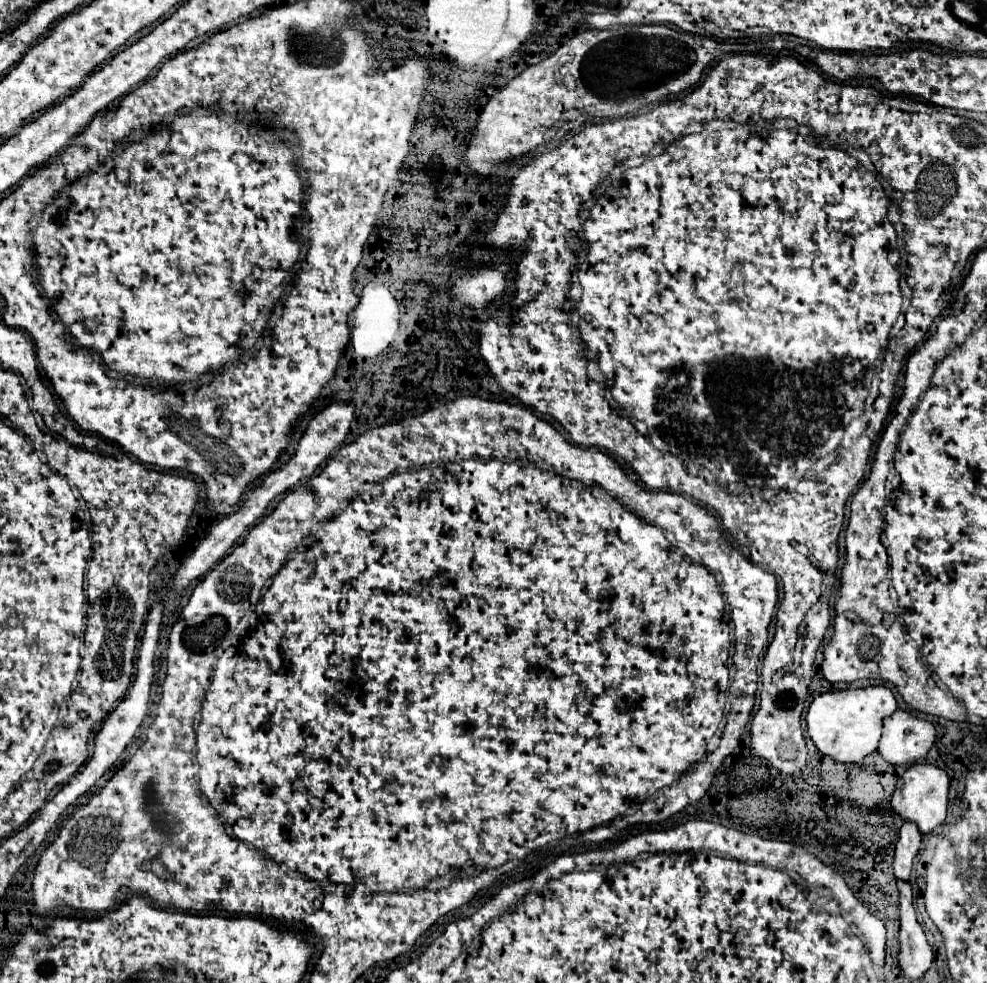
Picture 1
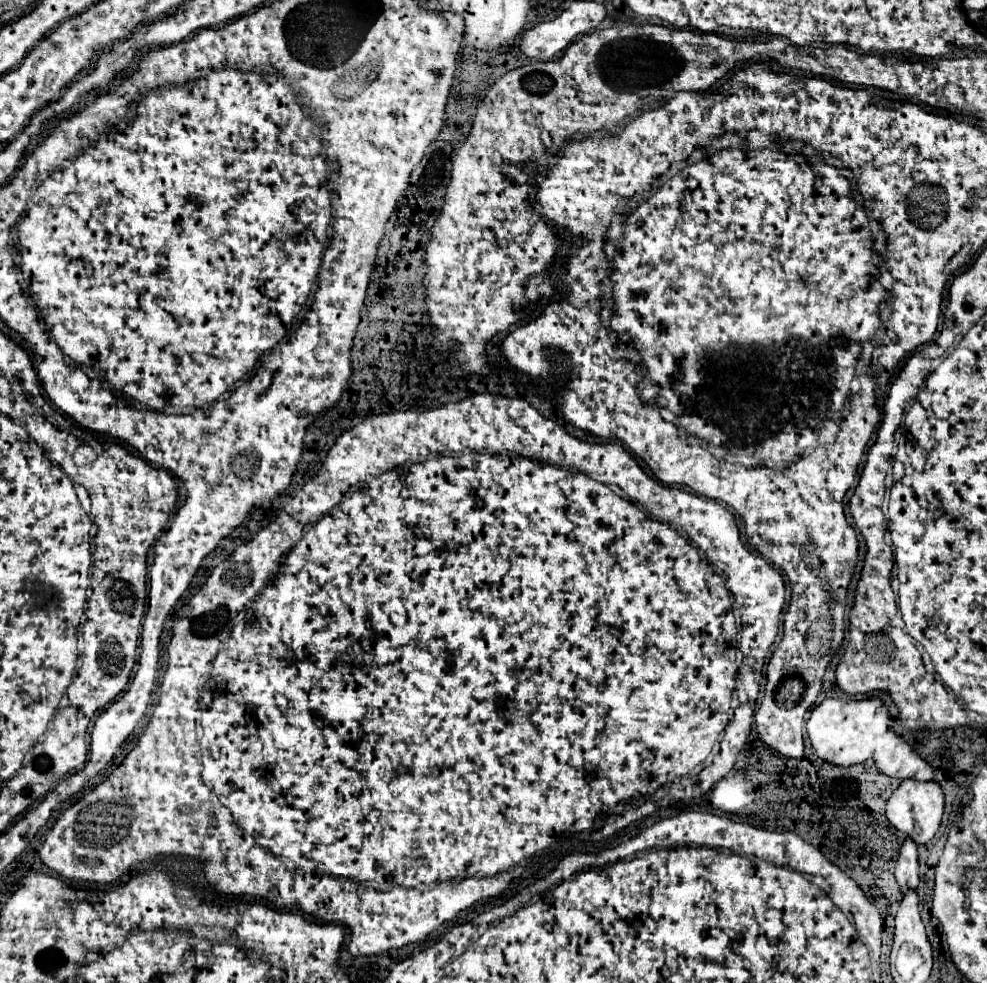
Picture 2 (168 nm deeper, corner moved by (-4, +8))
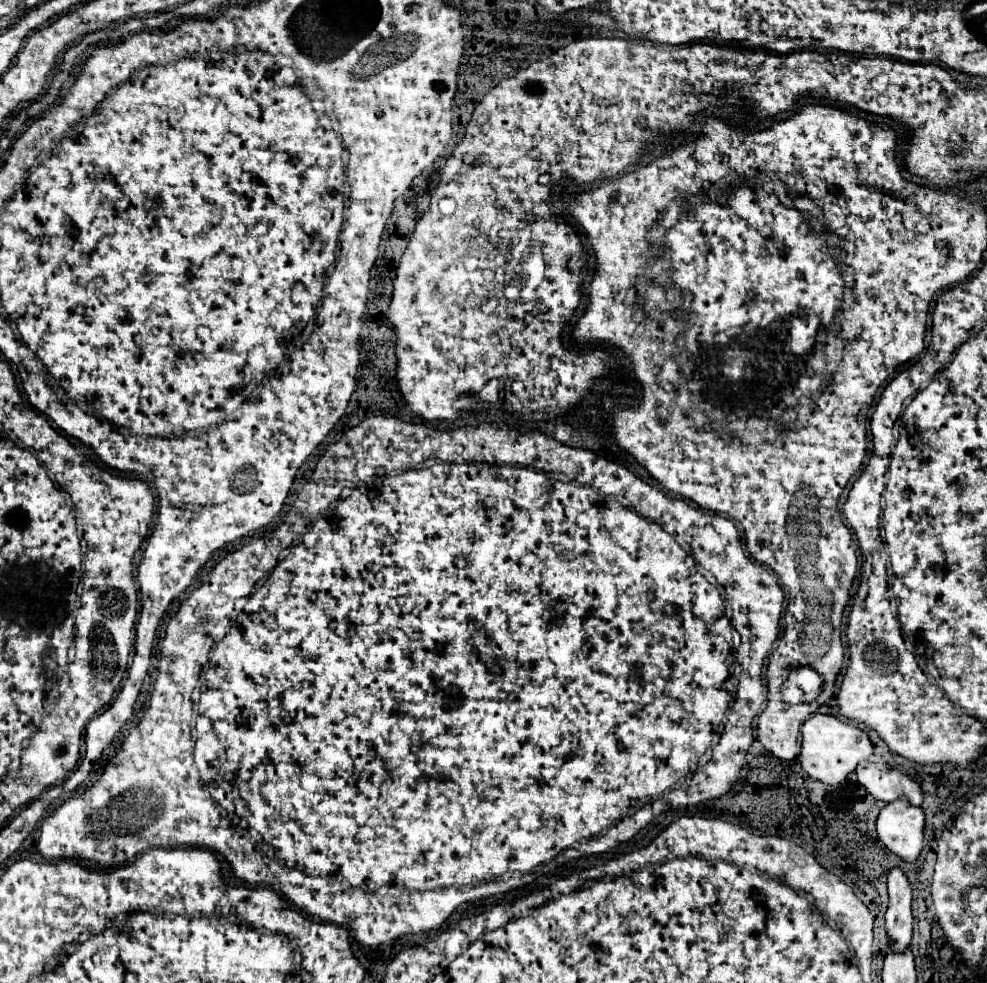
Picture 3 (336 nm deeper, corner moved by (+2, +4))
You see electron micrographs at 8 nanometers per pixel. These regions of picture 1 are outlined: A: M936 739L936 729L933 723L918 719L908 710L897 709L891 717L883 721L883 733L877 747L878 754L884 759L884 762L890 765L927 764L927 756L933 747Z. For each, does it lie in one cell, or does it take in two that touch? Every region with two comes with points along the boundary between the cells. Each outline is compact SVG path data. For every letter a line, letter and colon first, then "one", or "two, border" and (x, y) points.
A: one

